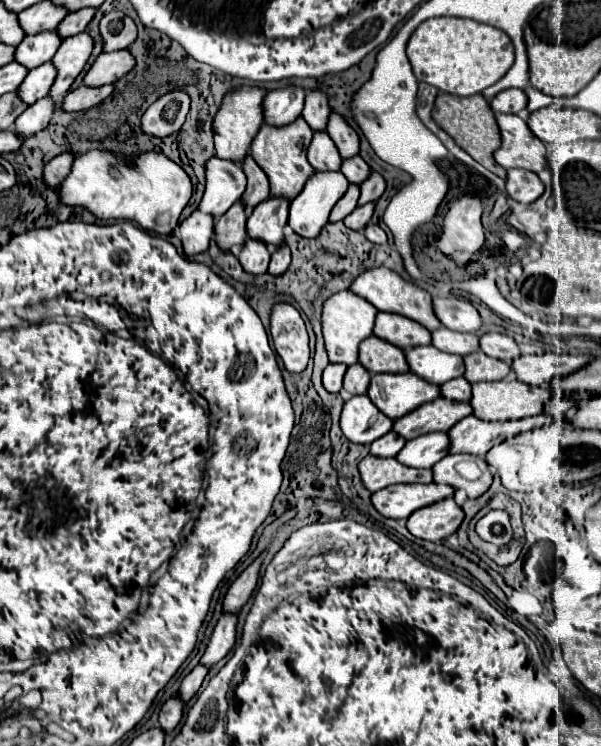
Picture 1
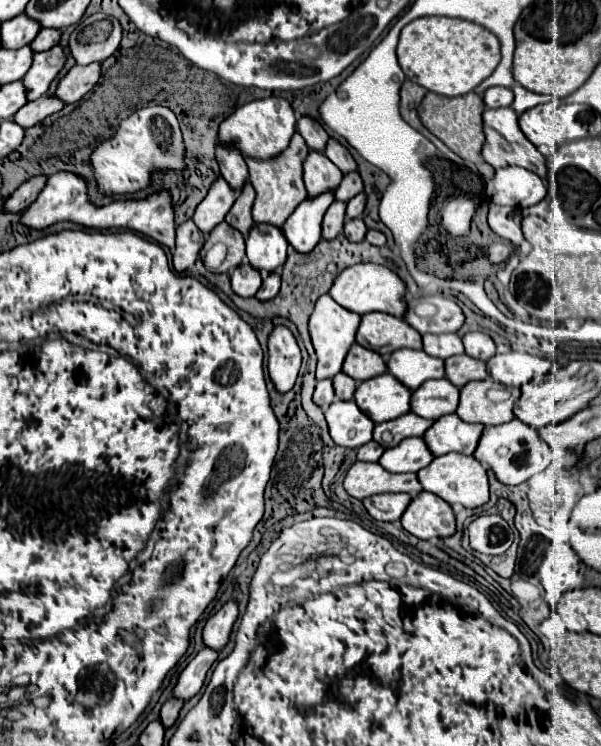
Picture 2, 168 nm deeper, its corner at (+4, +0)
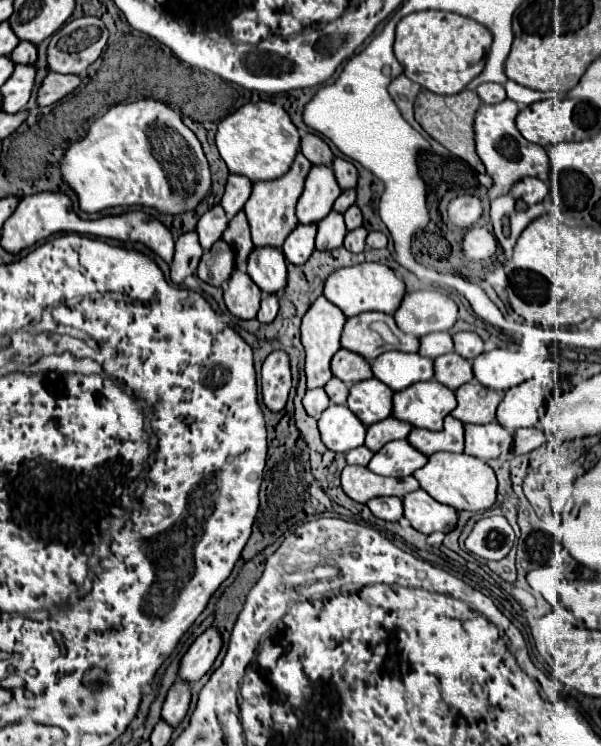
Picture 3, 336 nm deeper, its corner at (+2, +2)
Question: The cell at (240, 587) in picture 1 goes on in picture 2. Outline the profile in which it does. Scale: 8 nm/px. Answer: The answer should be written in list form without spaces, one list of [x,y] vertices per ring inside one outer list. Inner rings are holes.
[[[230,598],[204,626],[204,632],[202,632],[202,638],[204,638],[204,644],[208,648],[214,648],[214,650],[222,650],[228,642],[228,636],[232,632],[232,626],[238,618],[238,602],[236,598]]]

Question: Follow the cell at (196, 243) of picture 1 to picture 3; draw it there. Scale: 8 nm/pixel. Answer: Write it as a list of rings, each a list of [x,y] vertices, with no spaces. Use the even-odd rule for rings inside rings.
[[[186,232],[176,240],[174,260],[170,264],[170,280],[174,284],[182,284],[186,276],[196,274],[198,262],[202,258],[202,248],[194,232]]]

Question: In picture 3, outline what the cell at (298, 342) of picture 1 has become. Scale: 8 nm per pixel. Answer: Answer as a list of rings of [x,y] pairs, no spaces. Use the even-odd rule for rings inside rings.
[[[282,350],[272,352],[264,360],[260,376],[262,376],[262,400],[266,408],[272,412],[280,412],[286,406],[288,392],[292,386],[288,356]]]

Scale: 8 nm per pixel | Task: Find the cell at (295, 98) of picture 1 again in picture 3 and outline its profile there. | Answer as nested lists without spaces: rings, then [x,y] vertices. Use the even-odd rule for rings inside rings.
[[[260,100],[256,104],[244,104],[218,124],[216,146],[230,174],[246,176],[250,182],[262,182],[280,178],[290,170],[300,150],[300,134],[282,106]]]

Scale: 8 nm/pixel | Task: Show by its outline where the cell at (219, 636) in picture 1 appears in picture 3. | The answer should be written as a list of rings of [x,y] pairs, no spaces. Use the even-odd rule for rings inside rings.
[[[176,684],[170,688],[166,702],[162,706],[162,720],[170,728],[176,728],[186,716],[188,704],[190,704],[190,690],[192,686],[176,686]]]

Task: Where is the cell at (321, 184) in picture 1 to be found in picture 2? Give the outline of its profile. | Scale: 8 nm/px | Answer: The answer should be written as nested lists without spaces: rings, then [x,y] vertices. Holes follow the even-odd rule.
[[[334,190],[302,200],[284,222],[282,232],[298,252],[310,252],[322,238],[322,216],[334,202]]]

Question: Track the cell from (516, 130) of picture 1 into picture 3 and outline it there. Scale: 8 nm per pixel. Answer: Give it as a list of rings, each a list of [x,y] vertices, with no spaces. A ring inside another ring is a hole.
[[[510,98],[498,104],[482,104],[476,114],[474,132],[476,132],[476,154],[480,156],[482,164],[486,166],[486,174],[492,178],[492,186],[488,188],[490,198],[504,196],[512,190],[516,182],[526,176],[538,178],[542,182],[548,180],[550,174],[550,160],[542,146],[530,144],[514,126],[518,116],[518,106]]]

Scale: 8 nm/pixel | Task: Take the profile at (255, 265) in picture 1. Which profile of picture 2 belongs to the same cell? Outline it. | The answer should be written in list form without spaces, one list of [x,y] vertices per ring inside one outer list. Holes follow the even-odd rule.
[[[244,258],[240,266],[236,266],[230,274],[232,278],[232,290],[240,296],[254,296],[262,284],[260,272],[256,268],[252,268],[252,264],[248,264],[248,260]]]

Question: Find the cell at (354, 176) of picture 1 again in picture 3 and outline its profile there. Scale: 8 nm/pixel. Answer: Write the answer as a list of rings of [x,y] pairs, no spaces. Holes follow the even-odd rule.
[[[346,190],[346,192],[342,192],[342,194],[338,196],[338,200],[334,202],[334,210],[340,212],[340,214],[344,214],[354,202],[356,202],[356,190]]]

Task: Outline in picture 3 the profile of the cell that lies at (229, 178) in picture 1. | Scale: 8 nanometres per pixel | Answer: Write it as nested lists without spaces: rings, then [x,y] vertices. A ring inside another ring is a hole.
[[[214,206],[212,210],[208,210],[200,220],[198,220],[198,226],[196,226],[196,234],[200,238],[200,246],[204,250],[210,250],[214,242],[218,242],[224,234],[228,226],[228,218],[224,216],[222,212],[222,206]]]

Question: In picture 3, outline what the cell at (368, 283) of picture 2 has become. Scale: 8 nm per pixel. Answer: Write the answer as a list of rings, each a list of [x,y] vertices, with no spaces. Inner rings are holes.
[[[364,262],[364,264],[356,264],[356,266],[348,266],[332,272],[324,284],[324,296],[334,306],[338,306],[348,318],[370,310],[394,314],[404,298],[404,282],[386,264]]]

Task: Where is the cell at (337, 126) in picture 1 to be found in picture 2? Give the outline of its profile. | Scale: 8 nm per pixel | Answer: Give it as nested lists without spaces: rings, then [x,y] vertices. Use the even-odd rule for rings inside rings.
[[[330,138],[330,140],[328,140],[324,154],[326,154],[344,174],[350,172],[350,170],[356,170],[356,162],[354,162],[354,158],[350,156],[348,148],[346,148],[344,144],[340,144],[336,138]]]

